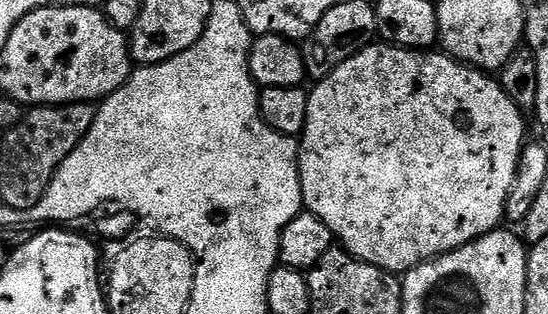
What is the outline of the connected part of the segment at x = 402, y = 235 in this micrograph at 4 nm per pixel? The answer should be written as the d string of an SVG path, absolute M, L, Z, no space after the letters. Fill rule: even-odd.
M394 46L375 47L364 48L356 56L337 66L333 74L318 81L314 85L315 89L310 89L307 98L307 125L299 144L299 181L304 209L321 218L321 222L329 226L332 237L346 251L367 264L384 268L386 272L406 274L418 264L426 264L436 256L444 256L446 252L455 252L461 246L472 244L474 240L482 240L504 223L507 199L513 190L519 159L528 139L527 128L523 125L524 113L505 94L502 83L485 72L466 66L446 54L431 56L435 54L423 55L415 50Z

